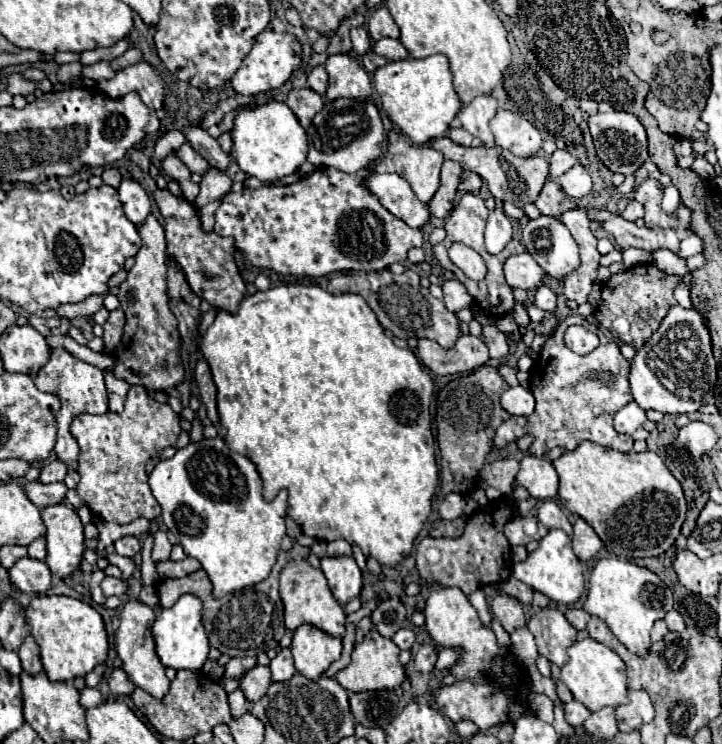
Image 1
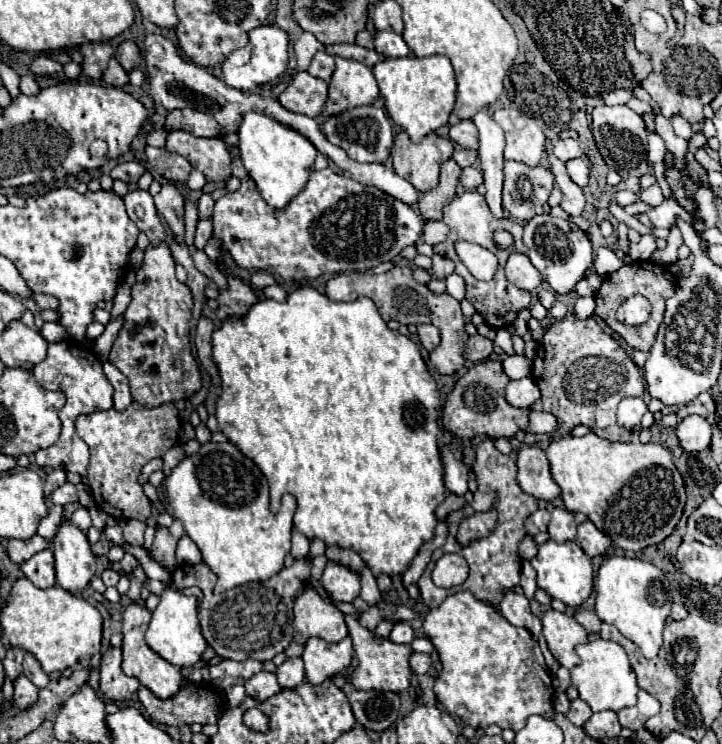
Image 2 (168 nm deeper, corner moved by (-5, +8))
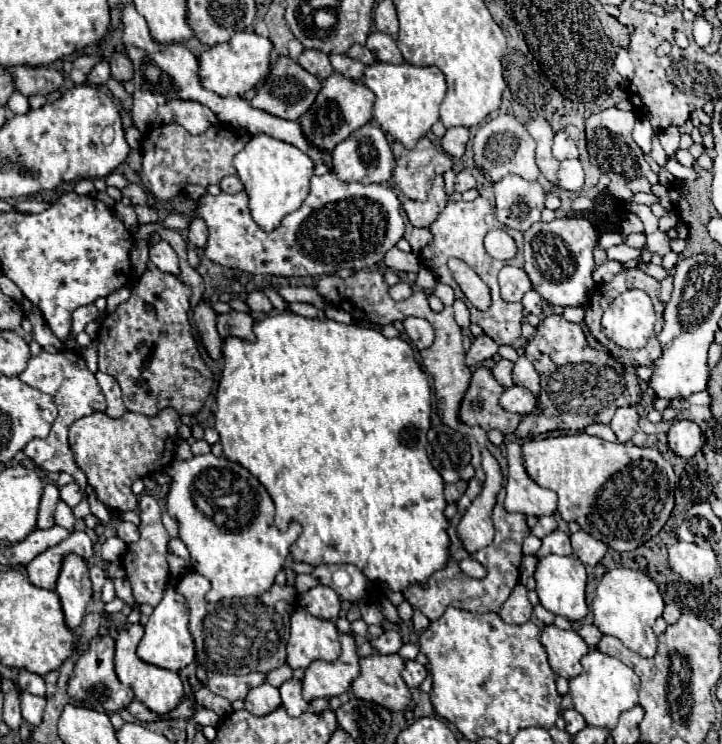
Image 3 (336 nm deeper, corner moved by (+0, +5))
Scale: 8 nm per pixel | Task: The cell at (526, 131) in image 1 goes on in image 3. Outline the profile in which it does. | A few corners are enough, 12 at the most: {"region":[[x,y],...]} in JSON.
{"region":[[512,115],[486,121],[472,139],[490,183],[514,173],[536,181],[536,143]]}

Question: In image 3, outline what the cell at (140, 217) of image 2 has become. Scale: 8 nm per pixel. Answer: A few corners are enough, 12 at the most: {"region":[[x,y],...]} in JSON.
{"region":[[166,241],[150,247],[150,263],[180,275],[178,257]]}

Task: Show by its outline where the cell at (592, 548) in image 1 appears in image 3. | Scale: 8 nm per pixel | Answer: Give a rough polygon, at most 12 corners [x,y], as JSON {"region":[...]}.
{"region":[[584,531],[572,537],[574,555],[596,565],[606,545]]}

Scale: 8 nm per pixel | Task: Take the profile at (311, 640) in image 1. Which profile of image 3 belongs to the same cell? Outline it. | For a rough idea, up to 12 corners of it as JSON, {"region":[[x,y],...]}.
{"region":[[342,635],[338,661],[306,669],[304,699],[338,697],[360,675],[356,643]]}

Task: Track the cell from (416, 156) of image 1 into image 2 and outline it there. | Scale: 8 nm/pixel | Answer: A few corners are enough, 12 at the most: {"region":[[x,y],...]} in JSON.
{"region":[[427,134],[395,136],[393,168],[419,192],[439,184],[453,142]]}

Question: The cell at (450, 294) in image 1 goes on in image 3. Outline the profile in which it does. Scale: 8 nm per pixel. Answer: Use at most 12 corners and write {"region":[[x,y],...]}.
{"region":[[436,283],[432,291],[444,305],[454,303],[452,287]]}

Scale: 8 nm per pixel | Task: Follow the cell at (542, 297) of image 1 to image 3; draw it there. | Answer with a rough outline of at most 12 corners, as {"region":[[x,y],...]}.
{"region":[[532,289],[524,295],[526,313],[542,317],[542,297]]}

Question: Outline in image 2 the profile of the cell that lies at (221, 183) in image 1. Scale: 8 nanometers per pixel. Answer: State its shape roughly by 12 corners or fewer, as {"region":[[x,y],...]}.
{"region":[[205,192],[199,198],[199,218],[213,214],[213,196]]}

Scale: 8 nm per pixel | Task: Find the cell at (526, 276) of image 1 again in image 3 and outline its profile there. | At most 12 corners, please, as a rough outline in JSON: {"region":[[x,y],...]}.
{"region":[[504,265],[500,271],[500,295],[520,301],[532,289],[524,269]]}

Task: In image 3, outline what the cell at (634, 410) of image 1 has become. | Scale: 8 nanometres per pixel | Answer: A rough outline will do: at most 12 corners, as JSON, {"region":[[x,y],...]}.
{"region":[[620,407],[610,423],[620,443],[638,431],[636,407]]}

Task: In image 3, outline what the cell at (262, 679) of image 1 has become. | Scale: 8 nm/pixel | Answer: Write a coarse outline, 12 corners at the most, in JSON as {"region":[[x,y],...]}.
{"region":[[270,683],[250,689],[246,711],[262,717],[280,707],[280,691]]}

